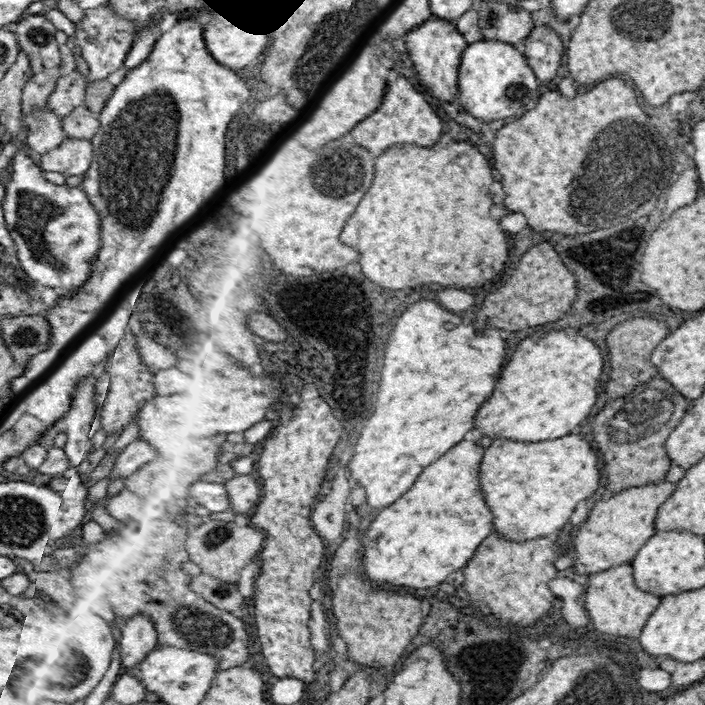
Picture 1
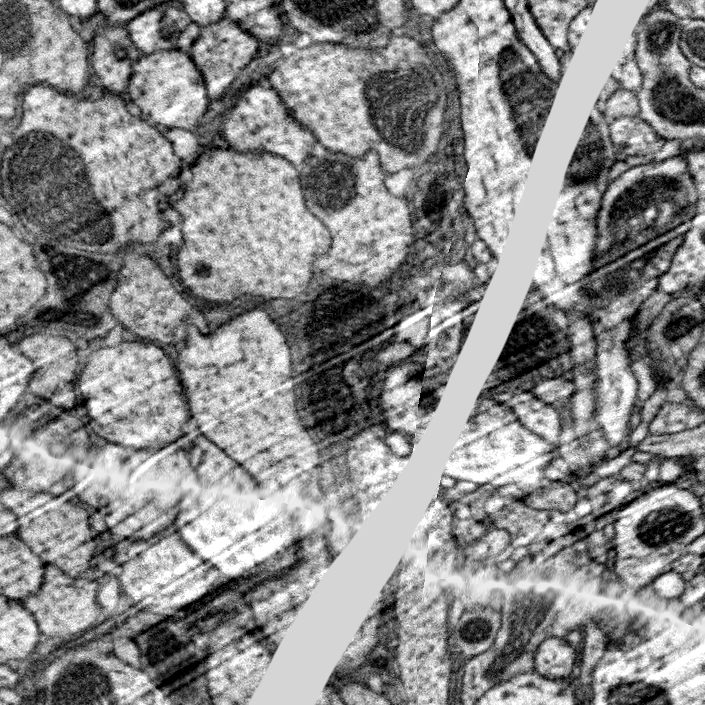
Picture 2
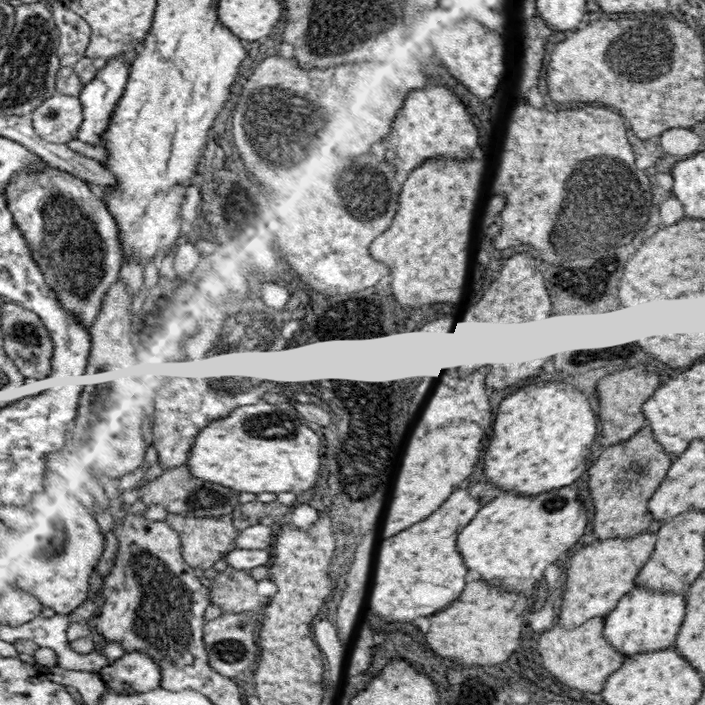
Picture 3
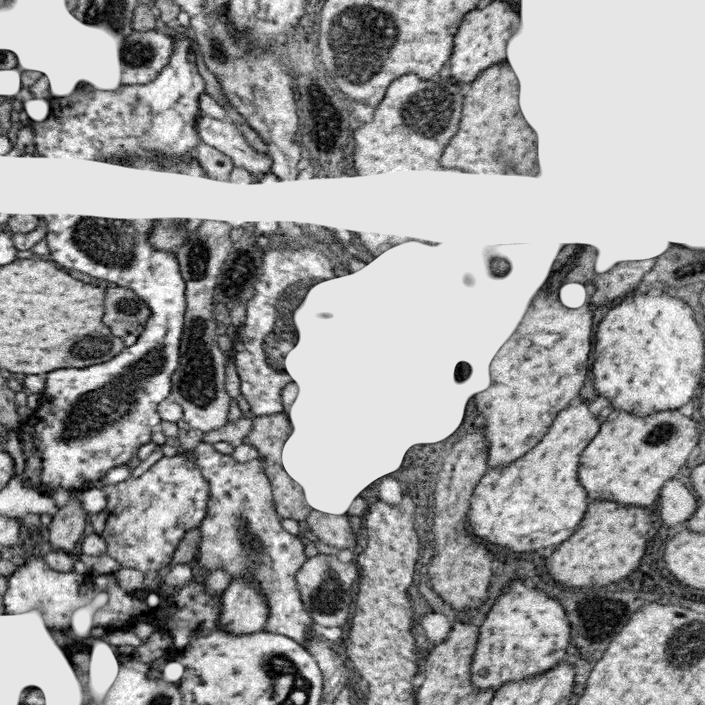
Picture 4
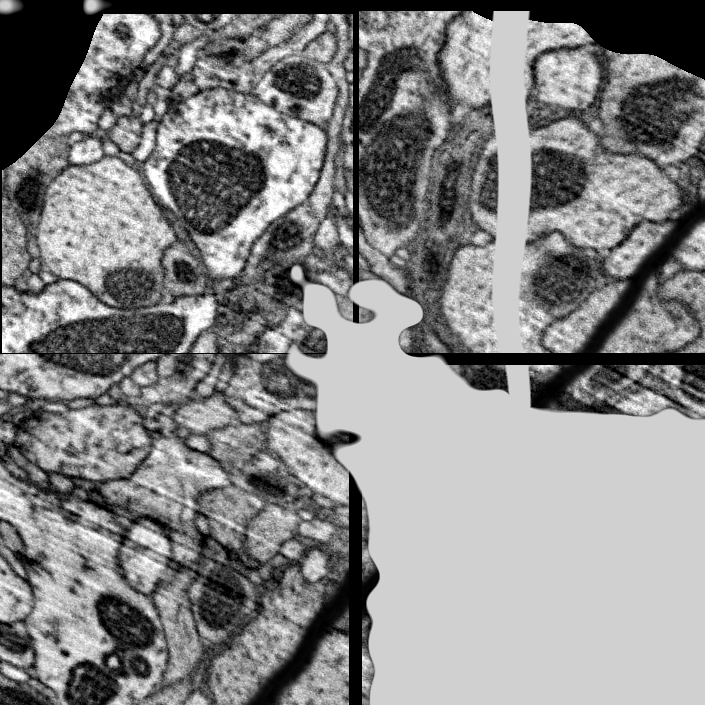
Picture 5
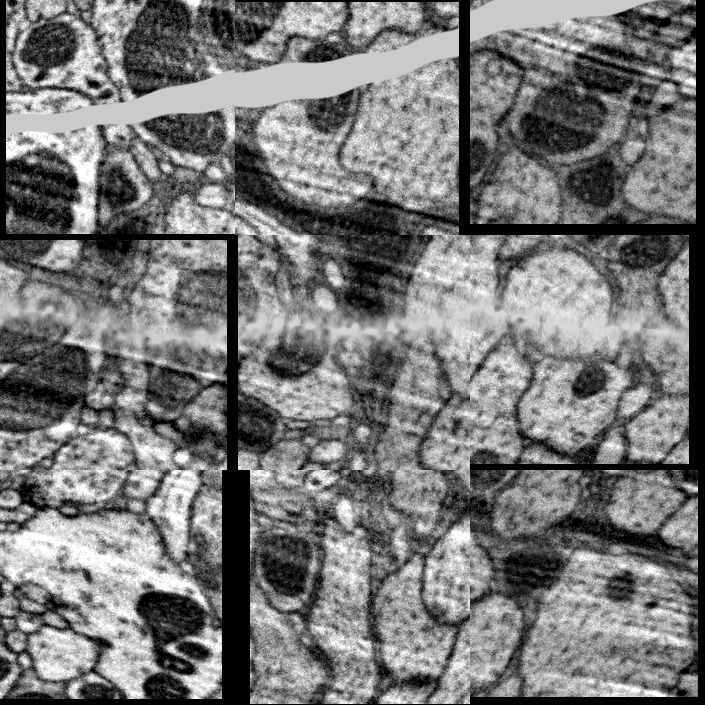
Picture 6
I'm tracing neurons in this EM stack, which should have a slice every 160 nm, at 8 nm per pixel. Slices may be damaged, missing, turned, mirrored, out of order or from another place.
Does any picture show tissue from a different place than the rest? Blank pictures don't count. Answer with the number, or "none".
none

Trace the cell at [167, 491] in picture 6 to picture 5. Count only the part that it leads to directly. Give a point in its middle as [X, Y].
[144, 555]

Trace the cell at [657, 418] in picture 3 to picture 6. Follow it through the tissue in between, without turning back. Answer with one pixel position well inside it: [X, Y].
[684, 288]

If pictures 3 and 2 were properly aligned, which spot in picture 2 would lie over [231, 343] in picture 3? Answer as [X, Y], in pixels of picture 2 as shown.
[447, 343]

